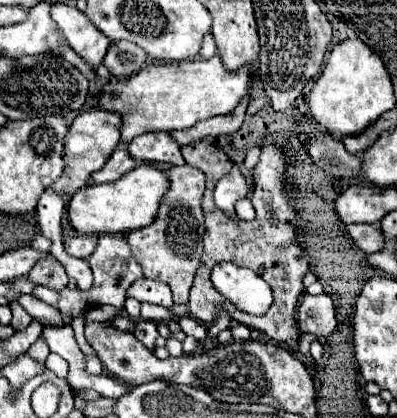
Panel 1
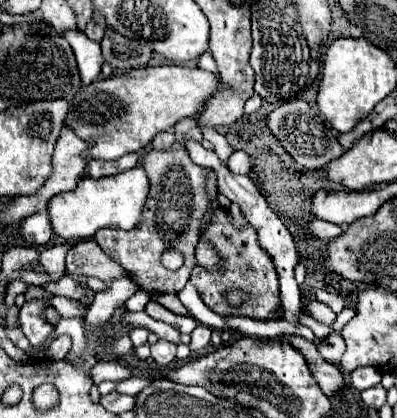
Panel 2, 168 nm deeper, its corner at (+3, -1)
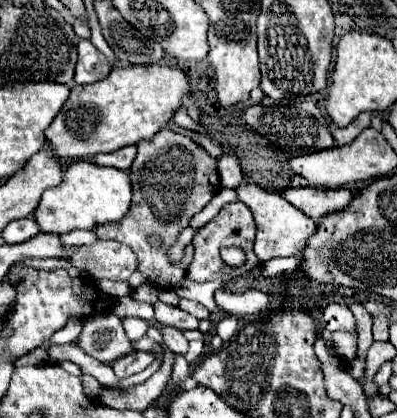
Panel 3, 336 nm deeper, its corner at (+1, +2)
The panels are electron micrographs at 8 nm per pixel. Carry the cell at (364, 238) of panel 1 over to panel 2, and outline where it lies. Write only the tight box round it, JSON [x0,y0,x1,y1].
[305,218,343,240]

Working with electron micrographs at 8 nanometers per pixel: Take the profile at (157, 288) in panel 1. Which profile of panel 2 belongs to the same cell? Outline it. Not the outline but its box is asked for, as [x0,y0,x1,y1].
[151,294,189,314]

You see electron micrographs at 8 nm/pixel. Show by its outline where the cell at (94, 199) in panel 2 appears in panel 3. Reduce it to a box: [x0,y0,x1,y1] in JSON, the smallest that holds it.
[33,161,131,235]

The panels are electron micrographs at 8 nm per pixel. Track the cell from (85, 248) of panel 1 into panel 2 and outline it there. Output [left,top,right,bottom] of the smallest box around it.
[65,240,125,284]

